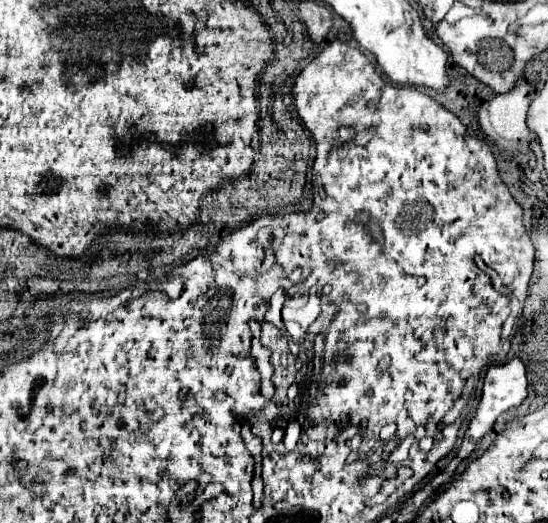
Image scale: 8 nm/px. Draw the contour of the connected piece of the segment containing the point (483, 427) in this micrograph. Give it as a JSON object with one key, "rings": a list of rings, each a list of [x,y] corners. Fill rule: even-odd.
{"rings":[[[511,359],[505,365],[493,365],[487,369],[485,385],[479,407],[469,421],[467,435],[471,441],[479,441],[493,429],[495,419],[511,407],[517,407],[527,397],[527,377],[521,359]]]}

